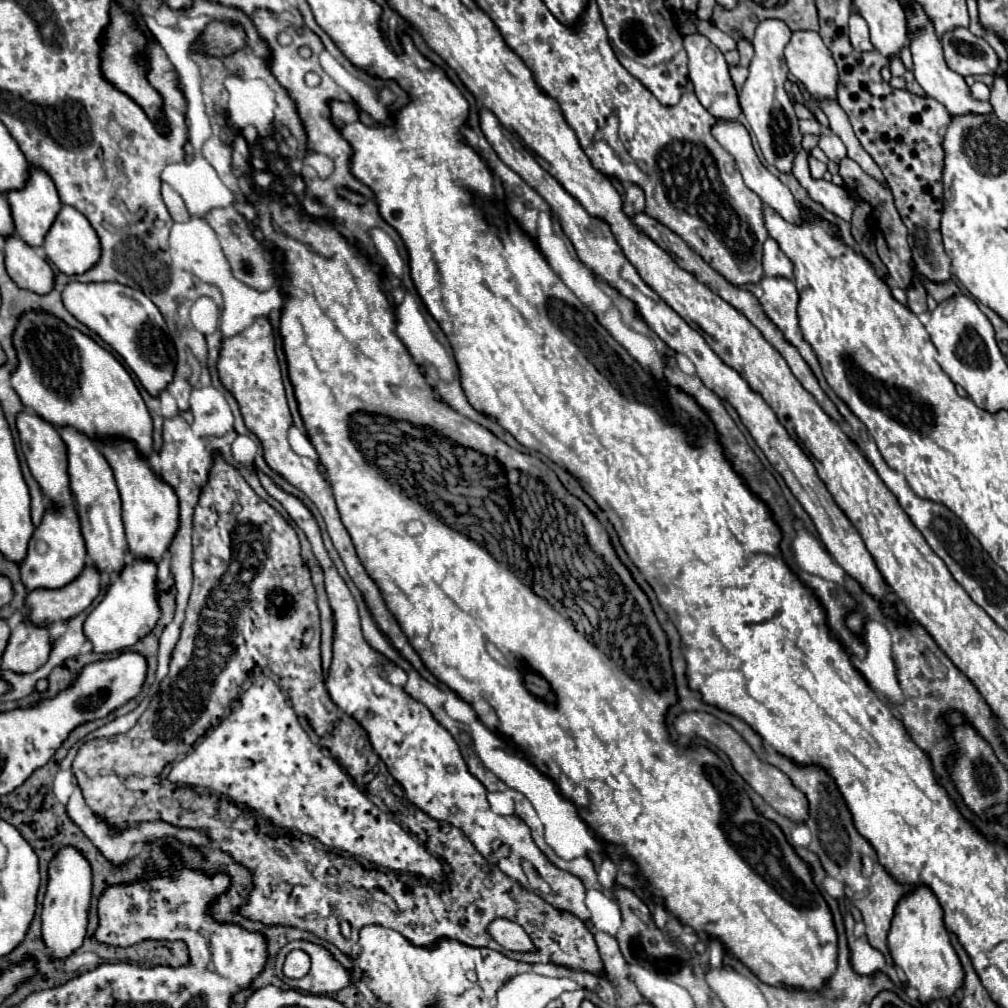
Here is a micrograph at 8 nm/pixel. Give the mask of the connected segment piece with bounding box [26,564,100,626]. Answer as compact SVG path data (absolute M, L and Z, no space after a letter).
M86 564L86 570L82 570L70 586L62 586L62 590L32 590L26 596L26 602L32 606L28 620L36 626L48 626L56 620L70 620L86 610L98 594L100 574L94 566Z

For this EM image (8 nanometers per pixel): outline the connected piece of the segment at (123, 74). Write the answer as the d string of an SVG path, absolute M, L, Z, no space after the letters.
M114 2L114 10L110 10L110 26L102 32L102 76L126 96L134 98L134 102L148 114L150 120L162 120L162 96L154 90L146 78L148 62L144 58L144 50L148 46L146 34L140 30L136 18L126 12L118 2Z

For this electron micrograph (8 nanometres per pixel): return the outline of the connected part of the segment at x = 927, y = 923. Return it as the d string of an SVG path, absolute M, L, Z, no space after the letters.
M928 886L908 890L900 898L888 932L888 950L894 964L904 970L908 984L920 992L922 1002L948 998L964 982L960 960L950 944L950 934L942 920L942 906Z

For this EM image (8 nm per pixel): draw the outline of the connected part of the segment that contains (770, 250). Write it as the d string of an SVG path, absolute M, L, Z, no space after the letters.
M768 238L764 244L764 276L792 278L792 262L786 258L786 254L778 248L778 244L772 238Z

